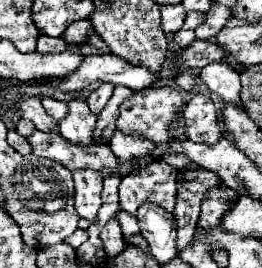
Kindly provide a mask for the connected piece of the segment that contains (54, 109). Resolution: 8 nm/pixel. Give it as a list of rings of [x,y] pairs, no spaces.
[[[43,98],[41,102],[43,102],[47,114],[53,116],[55,120],[63,120],[67,116],[67,112],[69,112],[69,108],[67,108],[65,102],[59,102],[59,100],[53,100],[53,98]]]

